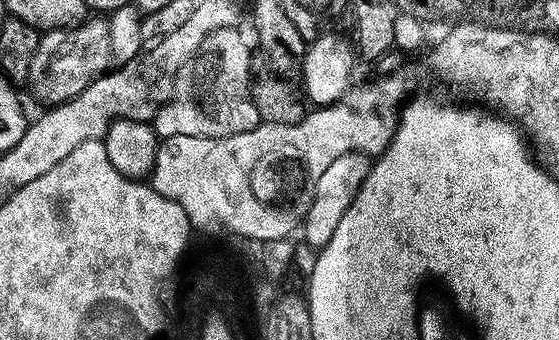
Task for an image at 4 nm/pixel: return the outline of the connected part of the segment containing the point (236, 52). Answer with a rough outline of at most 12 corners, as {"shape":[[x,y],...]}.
{"shape":[[216,29],[151,121],[158,137],[262,123],[242,29]]}

